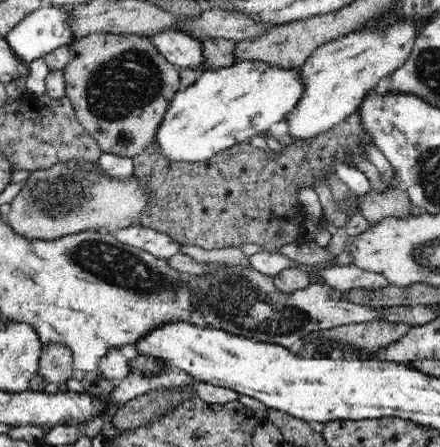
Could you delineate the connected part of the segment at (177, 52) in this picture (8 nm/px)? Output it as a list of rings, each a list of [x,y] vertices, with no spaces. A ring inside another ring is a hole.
[[[163,31],[148,38],[156,44],[161,55],[178,69],[201,70],[201,73],[205,71],[202,69],[202,47],[199,39],[179,31]]]

